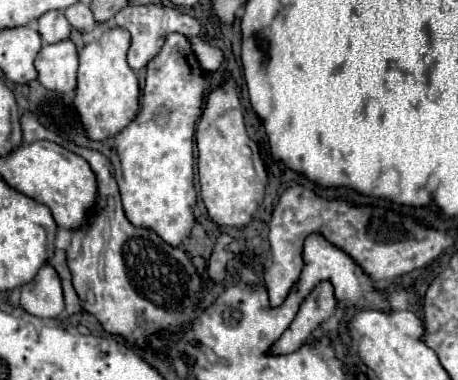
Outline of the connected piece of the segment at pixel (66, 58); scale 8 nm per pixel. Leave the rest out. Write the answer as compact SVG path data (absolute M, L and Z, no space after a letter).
M70 39L44 45L34 61L34 67L38 69L38 81L46 85L46 89L54 89L56 93L70 93L76 89L78 55Z

